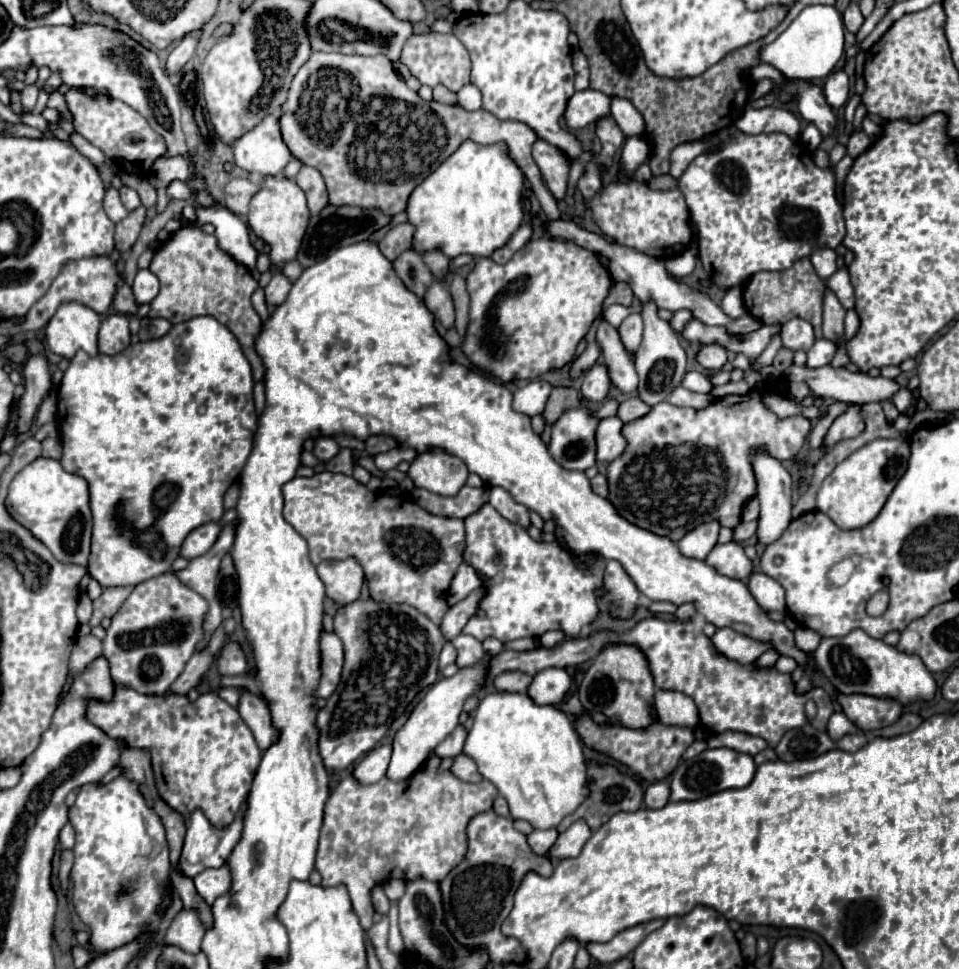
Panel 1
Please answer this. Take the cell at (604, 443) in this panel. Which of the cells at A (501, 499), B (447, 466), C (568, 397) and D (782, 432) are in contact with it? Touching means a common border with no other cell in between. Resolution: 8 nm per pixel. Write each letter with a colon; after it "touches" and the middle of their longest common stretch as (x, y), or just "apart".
A: apart
B: apart
C: apart
D: touches (625, 446)

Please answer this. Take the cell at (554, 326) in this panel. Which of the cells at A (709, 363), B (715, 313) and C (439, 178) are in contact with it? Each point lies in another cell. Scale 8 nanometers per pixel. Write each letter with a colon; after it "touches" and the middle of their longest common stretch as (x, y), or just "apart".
A: apart
B: touches (573, 243)
C: touches (482, 256)

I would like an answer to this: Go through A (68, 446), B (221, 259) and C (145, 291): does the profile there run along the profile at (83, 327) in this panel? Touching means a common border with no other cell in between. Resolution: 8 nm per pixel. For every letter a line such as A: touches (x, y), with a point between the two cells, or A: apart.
A: touches (85, 353)
B: apart
C: apart

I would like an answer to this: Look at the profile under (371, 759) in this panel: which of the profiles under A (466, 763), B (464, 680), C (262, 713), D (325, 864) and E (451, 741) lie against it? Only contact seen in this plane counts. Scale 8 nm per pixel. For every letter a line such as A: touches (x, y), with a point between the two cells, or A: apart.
A: apart
B: touches (389, 761)
C: apart
D: touches (366, 783)
E: apart

